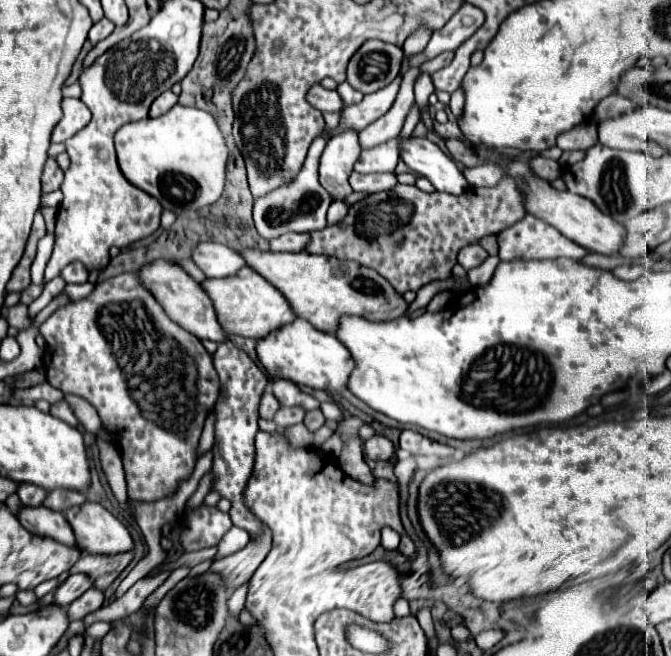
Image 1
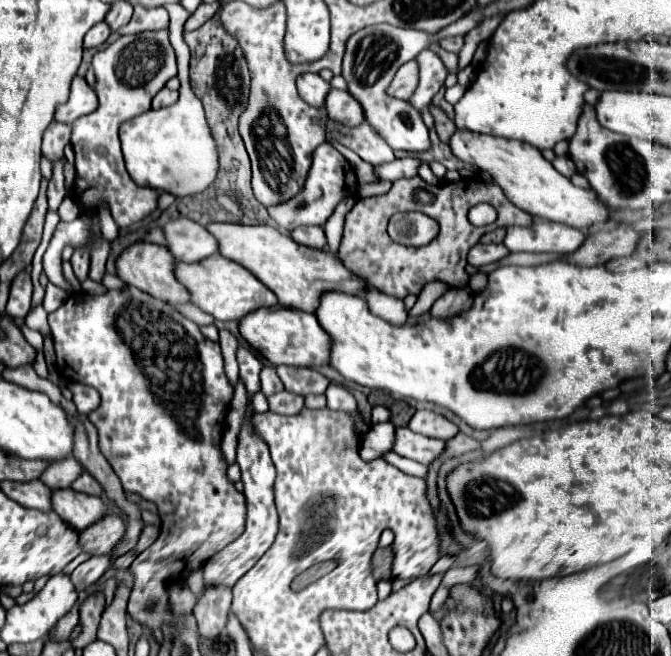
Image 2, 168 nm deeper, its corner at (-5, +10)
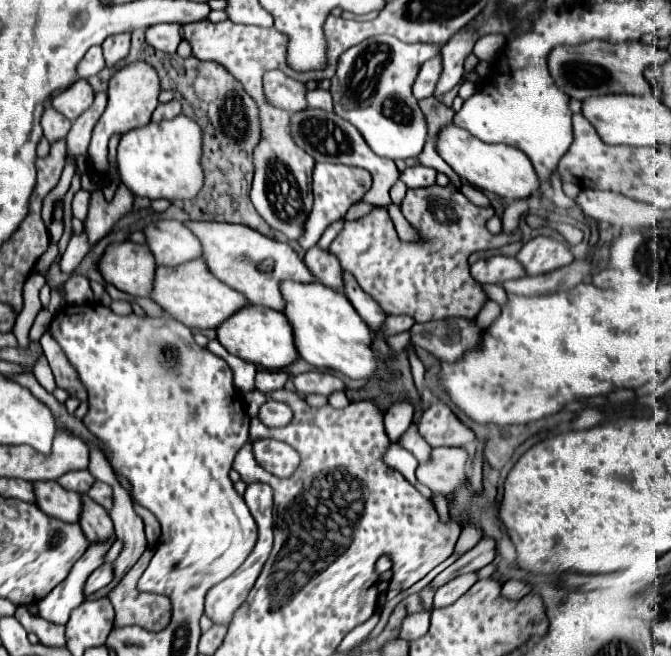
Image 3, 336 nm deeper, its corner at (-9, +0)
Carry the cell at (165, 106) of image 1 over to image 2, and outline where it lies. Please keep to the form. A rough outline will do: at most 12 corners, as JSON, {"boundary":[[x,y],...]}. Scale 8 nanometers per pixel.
{"boundary":[[163,88],[153,98],[153,108],[171,106],[179,92]]}

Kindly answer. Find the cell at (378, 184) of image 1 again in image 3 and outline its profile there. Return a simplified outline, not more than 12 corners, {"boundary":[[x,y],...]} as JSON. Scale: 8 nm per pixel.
{"boundary":[[413,166],[401,172],[407,188],[435,184],[437,170]]}

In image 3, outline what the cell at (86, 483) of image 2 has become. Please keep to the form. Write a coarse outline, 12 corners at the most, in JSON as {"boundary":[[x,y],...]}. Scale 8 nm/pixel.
{"boundary":[[95,482],[87,496],[111,510],[111,486]]}

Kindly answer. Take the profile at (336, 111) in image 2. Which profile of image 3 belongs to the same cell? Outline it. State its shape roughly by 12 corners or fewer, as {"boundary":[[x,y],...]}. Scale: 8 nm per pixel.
{"boundary":[[311,90],[307,102],[311,108],[333,112],[333,98],[327,90]]}

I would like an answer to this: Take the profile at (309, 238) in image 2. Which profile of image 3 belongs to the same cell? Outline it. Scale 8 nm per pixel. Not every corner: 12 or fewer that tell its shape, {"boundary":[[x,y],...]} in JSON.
{"boundary":[[313,246],[305,264],[321,284],[343,290],[335,254]]}

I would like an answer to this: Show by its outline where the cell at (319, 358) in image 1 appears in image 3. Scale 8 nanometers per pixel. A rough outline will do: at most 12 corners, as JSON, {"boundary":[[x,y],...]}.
{"boundary":[[247,306],[217,328],[231,354],[267,370],[301,360],[287,316]]}

